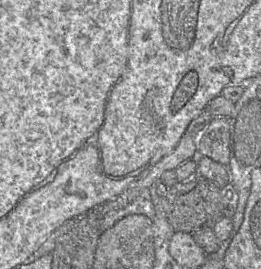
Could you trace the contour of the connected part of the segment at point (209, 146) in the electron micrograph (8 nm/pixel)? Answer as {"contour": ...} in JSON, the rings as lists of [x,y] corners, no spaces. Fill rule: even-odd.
{"contour":[[[228,117],[213,118],[198,143],[198,152],[228,166],[230,162],[230,124]]]}

